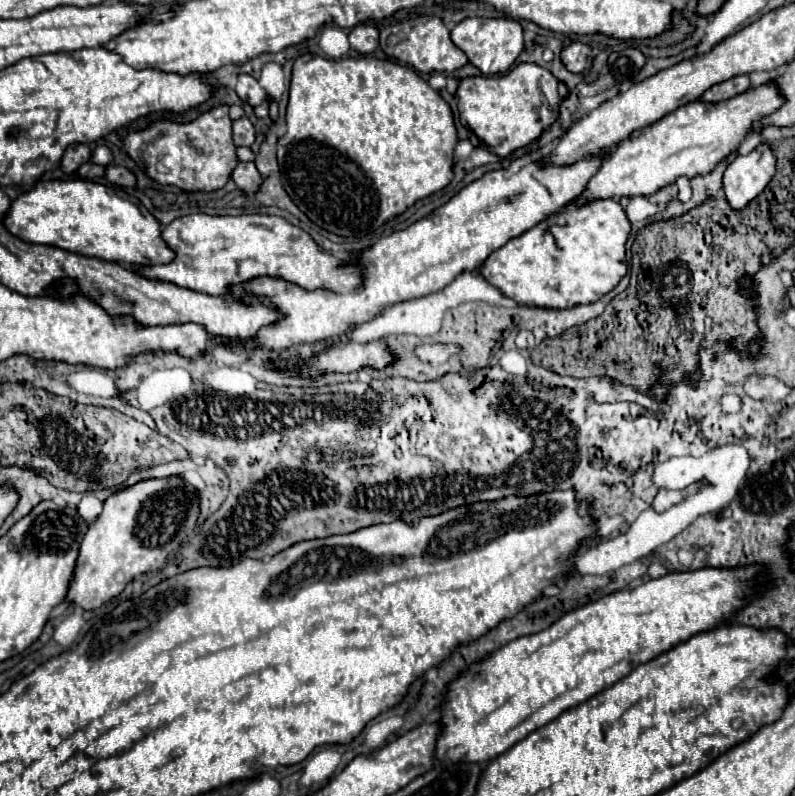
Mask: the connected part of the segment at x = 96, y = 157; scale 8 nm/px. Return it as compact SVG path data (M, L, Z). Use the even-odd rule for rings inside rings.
M97 146L97 148L93 150L91 162L101 164L101 166L109 166L109 164L113 162L113 156L111 156L111 152L109 152L109 148L107 148L107 146Z

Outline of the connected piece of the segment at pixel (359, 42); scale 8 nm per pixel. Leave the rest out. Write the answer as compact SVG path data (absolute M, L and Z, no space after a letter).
M359 24L349 34L349 44L355 52L367 56L379 46L379 30L371 24Z

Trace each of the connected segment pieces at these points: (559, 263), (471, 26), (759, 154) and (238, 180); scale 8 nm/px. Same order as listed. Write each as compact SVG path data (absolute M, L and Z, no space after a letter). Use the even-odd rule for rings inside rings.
M597 200L581 208L565 208L521 236L509 240L503 248L495 250L483 264L481 274L487 282L499 288L505 296L519 304L539 308L573 308L577 304L591 304L603 294L611 292L627 274L625 244L631 234L631 222L617 200Z
M465 18L451 30L451 40L483 74L503 74L524 49L524 30L513 18Z
M759 144L751 154L737 156L723 174L723 192L731 208L743 210L775 174L775 158L769 146Z
M239 162L237 168L233 170L231 178L243 192L257 192L257 188L263 182L255 168L255 162Z

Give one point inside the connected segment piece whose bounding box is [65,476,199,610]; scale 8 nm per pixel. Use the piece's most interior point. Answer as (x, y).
(130, 537)

